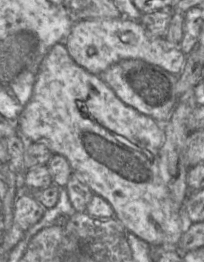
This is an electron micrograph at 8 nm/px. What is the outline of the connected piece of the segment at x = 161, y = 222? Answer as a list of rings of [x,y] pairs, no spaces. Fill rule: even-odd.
[[[61,42],[55,44],[44,58],[33,87],[31,99],[26,104],[17,120],[17,128],[20,135],[27,142],[44,144],[53,154],[64,156],[71,166],[73,174],[86,183],[94,194],[103,197],[109,202],[114,210],[115,217],[124,225],[128,232],[135,234],[138,238],[144,240],[150,245],[177,246],[183,232],[186,230],[186,224],[184,227],[184,222],[181,218],[182,209],[173,201],[169,189],[159,173],[159,149],[165,140],[164,125],[157,122],[152,117],[139,112],[135,108],[126,105],[103,79],[79,66],[72,59],[67,48]]]

